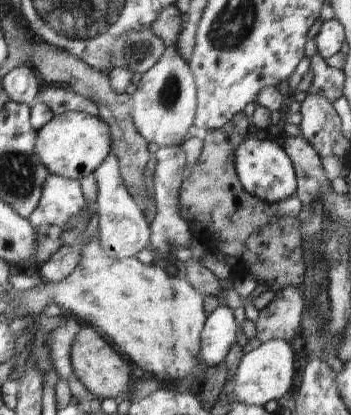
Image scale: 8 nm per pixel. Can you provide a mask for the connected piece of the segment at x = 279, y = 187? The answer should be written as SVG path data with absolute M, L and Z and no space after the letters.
M245 138L235 152L235 169L243 189L253 197L276 205L296 193L296 173L293 162L282 146L265 138Z

